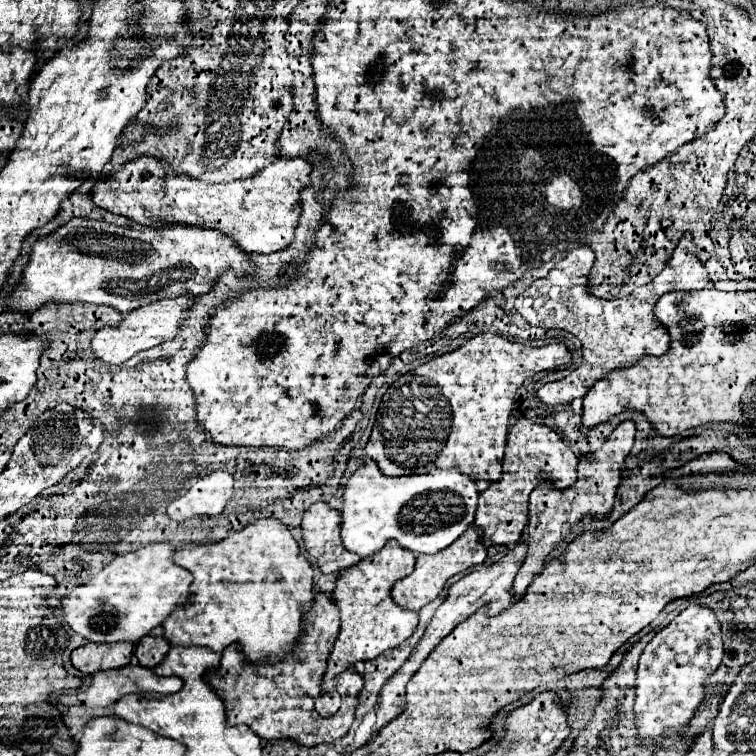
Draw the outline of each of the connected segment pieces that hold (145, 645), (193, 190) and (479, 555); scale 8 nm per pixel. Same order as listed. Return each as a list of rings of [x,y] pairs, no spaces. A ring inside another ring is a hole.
[[[146,636],[138,642],[134,656],[138,660],[140,666],[146,668],[154,668],[170,650],[170,642],[164,638],[154,638],[154,636]]]
[[[138,156],[126,164],[108,178],[90,178],[92,190],[90,196],[96,202],[96,206],[102,206],[104,210],[112,214],[126,216],[138,224],[152,224],[152,222],[186,222],[192,226],[208,226],[216,228],[222,234],[230,236],[244,252],[278,252],[286,248],[294,238],[294,226],[298,224],[300,216],[300,190],[308,186],[312,166],[302,158],[278,158],[270,166],[262,168],[258,174],[246,178],[246,180],[234,180],[226,184],[206,184],[200,178],[192,178],[188,174],[178,174],[174,168],[152,156]]]
[[[470,528],[466,530],[460,540],[456,540],[452,546],[444,548],[442,552],[436,552],[432,556],[426,556],[426,554],[420,554],[416,558],[416,566],[414,566],[414,572],[410,576],[406,576],[404,580],[398,580],[392,588],[392,598],[398,606],[402,608],[408,608],[408,610],[414,610],[418,612],[422,606],[426,606],[428,602],[432,602],[444,588],[446,580],[452,578],[454,574],[458,572],[464,572],[476,564],[482,564],[486,560],[486,546],[482,544],[482,530],[478,528]]]

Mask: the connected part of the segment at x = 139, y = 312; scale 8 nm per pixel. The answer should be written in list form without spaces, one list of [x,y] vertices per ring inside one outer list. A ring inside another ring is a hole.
[[[178,296],[178,298],[162,298],[156,302],[150,302],[142,308],[130,310],[124,314],[124,318],[118,326],[104,326],[104,328],[96,330],[96,334],[92,338],[92,352],[104,364],[122,364],[124,360],[132,358],[136,352],[152,348],[168,338],[174,338],[176,326],[180,324],[184,310],[188,310],[192,304],[194,304],[194,298]]]

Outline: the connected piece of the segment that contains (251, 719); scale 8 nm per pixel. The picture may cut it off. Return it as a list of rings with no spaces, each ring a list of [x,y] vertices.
[[[322,592],[316,594],[314,604],[306,614],[308,616],[304,620],[300,638],[294,644],[294,652],[290,652],[280,662],[248,662],[238,644],[230,644],[222,652],[222,662],[218,670],[220,682],[216,684],[216,692],[224,700],[230,726],[246,724],[264,740],[292,738],[304,746],[334,742],[348,732],[350,724],[354,722],[356,696],[364,684],[362,676],[354,668],[348,668],[338,676],[338,692],[342,696],[342,706],[334,716],[326,718],[314,710],[314,700],[322,694],[320,680],[324,674],[328,652],[332,650],[334,640],[338,636],[340,620],[336,606],[332,606],[328,594]]]

